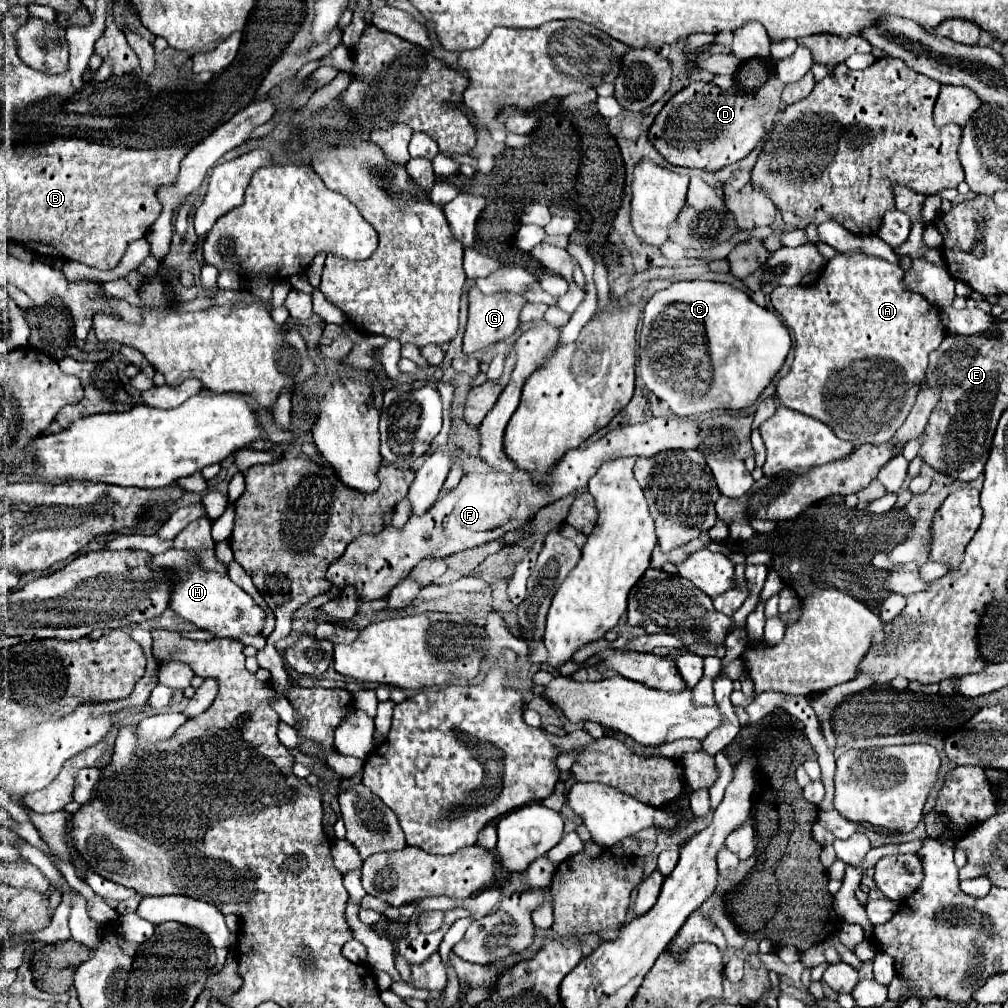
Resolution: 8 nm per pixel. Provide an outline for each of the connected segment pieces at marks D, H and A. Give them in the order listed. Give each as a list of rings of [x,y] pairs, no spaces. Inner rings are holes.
[[[691,82],[663,106],[649,130],[649,138],[669,164],[713,172],[745,158],[765,138],[765,114],[769,110],[771,106],[759,104],[753,92],[741,92],[739,88],[723,92],[719,86],[711,82]]]
[[[169,548],[163,554],[155,554],[149,560],[149,568],[173,570],[175,578],[171,584],[171,600],[169,608],[177,612],[181,618],[193,622],[201,630],[209,630],[217,634],[217,638],[237,638],[241,634],[259,634],[265,624],[265,612],[253,602],[253,598],[243,592],[229,574],[205,570],[199,564],[195,552]]]
[[[845,252],[845,254],[837,254],[833,260],[827,262],[827,266],[821,270],[815,284],[811,284],[811,286],[793,286],[793,288],[779,286],[779,288],[775,288],[771,292],[773,308],[781,314],[785,326],[789,328],[789,332],[795,338],[793,364],[791,364],[789,372],[777,382],[777,398],[779,398],[781,406],[791,408],[795,412],[803,412],[803,414],[807,414],[811,418],[817,418],[817,420],[825,422],[841,440],[849,440],[855,446],[865,444],[865,442],[881,444],[881,442],[889,442],[895,436],[897,428],[901,428],[901,424],[905,422],[909,410],[913,408],[913,402],[915,402],[915,396],[917,396],[921,384],[925,382],[929,354],[933,350],[937,350],[941,346],[943,338],[947,336],[941,322],[939,322],[939,310],[935,306],[931,306],[921,294],[905,290],[901,286],[901,280],[903,280],[903,268],[899,264],[891,264],[891,262],[887,262],[887,260],[879,258],[879,256],[871,256],[871,254],[865,254],[865,252]]]

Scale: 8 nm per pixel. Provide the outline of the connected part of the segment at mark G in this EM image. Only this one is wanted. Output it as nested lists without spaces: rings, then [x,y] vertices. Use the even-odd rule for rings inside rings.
[[[473,286],[469,290],[469,320],[467,320],[467,330],[463,338],[463,352],[473,354],[499,340],[513,336],[513,332],[519,328],[519,312],[523,306],[525,306],[525,298],[519,294],[495,292],[487,296],[477,286]]]

